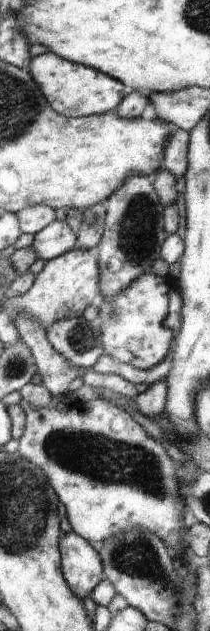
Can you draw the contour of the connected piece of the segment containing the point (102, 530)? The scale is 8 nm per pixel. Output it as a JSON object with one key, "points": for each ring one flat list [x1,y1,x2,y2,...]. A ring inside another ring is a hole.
{"points":[[100,397,88,402,70,403,69,408,64,411,56,407,34,408,32,406,26,406,25,427,19,440,18,454,30,462,36,463,47,474,53,489,58,493,58,498,66,507,71,530,78,536,85,538,88,542,98,542,98,540,102,542,118,533,128,533,129,531,139,530,143,533,150,533,157,536,166,545,170,556,173,558,182,556,182,554,189,549,187,543,188,529,184,523,184,512,186,512,188,507,185,505,184,498,181,496,179,476,177,475,180,468,172,461,168,453,166,453,166,449,164,449,162,443,148,435,148,432,128,410,117,407,114,403]]}

